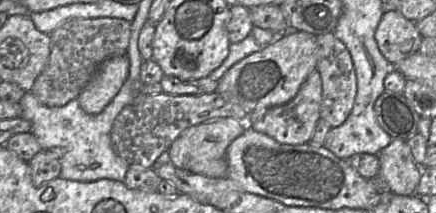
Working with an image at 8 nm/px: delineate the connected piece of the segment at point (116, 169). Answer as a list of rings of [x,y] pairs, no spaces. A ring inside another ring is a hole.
[[[128,47],[127,55],[130,63],[128,78],[113,100],[97,115],[87,114],[80,107],[77,99],[61,107],[46,107],[31,92],[25,92],[19,101],[20,117],[31,123],[30,133],[36,137],[42,150],[52,148],[64,150],[60,158],[60,178],[80,182],[94,182],[100,179],[124,182],[130,165],[114,152],[111,145],[111,130],[120,111],[135,96],[144,61],[138,47]]]

